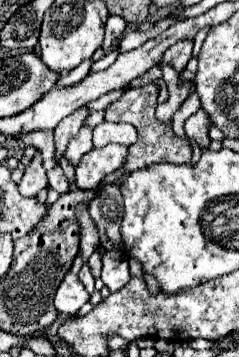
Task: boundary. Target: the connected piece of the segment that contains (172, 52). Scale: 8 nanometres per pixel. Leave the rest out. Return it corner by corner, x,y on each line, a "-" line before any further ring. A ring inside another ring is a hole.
180,40
180,42
176,42
176,44
172,45
170,48
168,48
168,50
166,50
162,64
166,64
166,62
172,62
172,66
176,68
176,72
182,72
182,70
186,68
189,60
192,58
192,51
192,40

